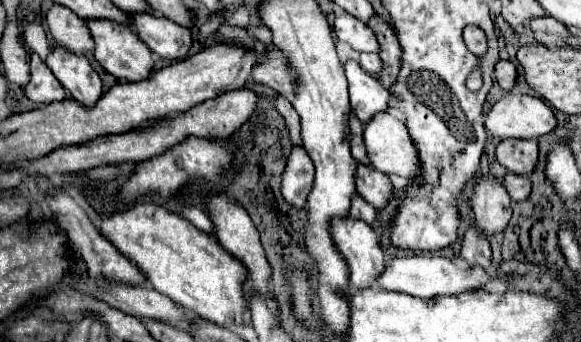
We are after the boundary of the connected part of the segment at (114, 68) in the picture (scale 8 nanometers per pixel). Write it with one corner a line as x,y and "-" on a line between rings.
93,19
87,21
91,35
97,43
95,47
95,59
101,63
101,67
119,77
119,79
127,79
127,81
143,81
151,75
153,71
153,53
151,49
139,39
137,33
133,33
133,29
129,29
127,25
119,25
113,21
105,21
105,19

